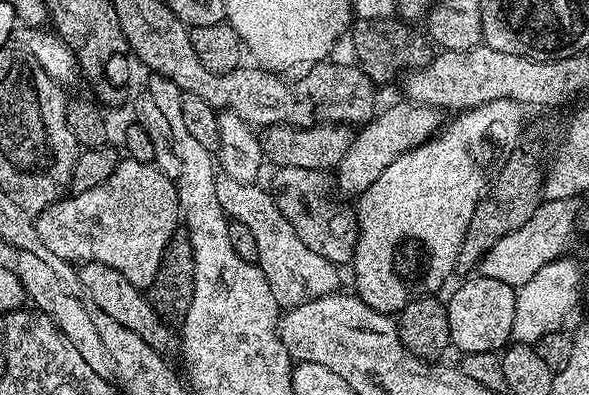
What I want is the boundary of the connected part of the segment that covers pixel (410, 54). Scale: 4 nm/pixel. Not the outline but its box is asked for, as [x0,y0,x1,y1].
[351,18,434,82]

